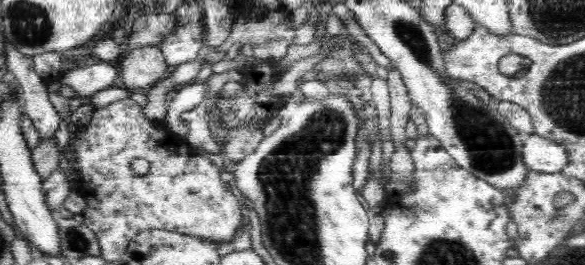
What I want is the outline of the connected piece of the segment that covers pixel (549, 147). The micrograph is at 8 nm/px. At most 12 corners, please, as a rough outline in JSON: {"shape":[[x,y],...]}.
{"shape":[[531,134],[524,141],[526,167],[561,172],[569,154],[561,142]]}

